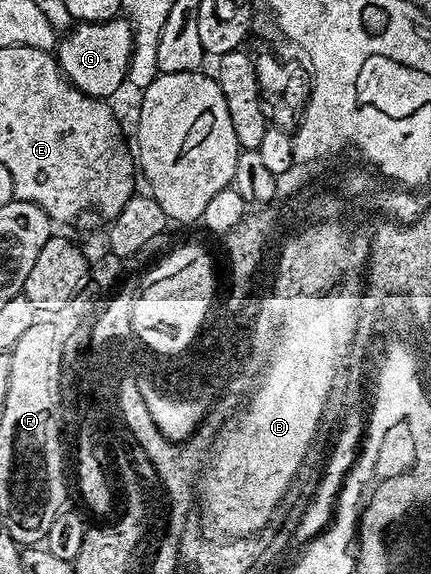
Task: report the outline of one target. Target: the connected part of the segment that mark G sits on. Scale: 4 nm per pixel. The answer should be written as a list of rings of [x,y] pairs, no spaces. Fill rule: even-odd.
[[[115,18],[96,23],[77,23],[54,48],[56,63],[64,79],[88,96],[112,98],[120,87],[125,87],[132,57],[132,25],[127,19]]]

